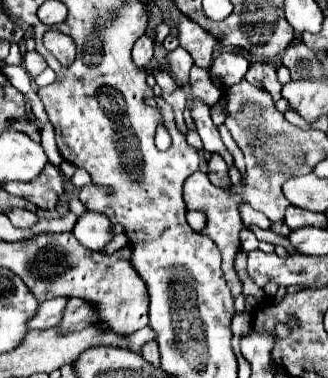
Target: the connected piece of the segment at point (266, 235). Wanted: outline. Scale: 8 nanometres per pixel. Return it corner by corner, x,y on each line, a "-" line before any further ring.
250,226
250,230
253,231
259,241
266,241
273,245
281,245
288,251
288,253
296,253
287,237
277,235
271,229
264,230
262,228
258,228
258,226

